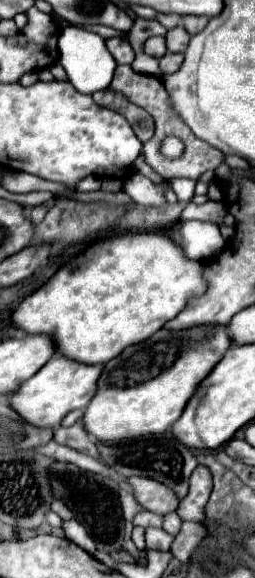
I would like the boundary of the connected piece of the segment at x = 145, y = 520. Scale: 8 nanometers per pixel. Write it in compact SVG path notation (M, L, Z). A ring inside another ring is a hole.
M148 510L140 512L140 514L134 518L134 526L144 526L144 528L148 528L148 526L158 526L158 528L160 528L162 522L164 522L162 516L152 514L152 512L148 512Z

